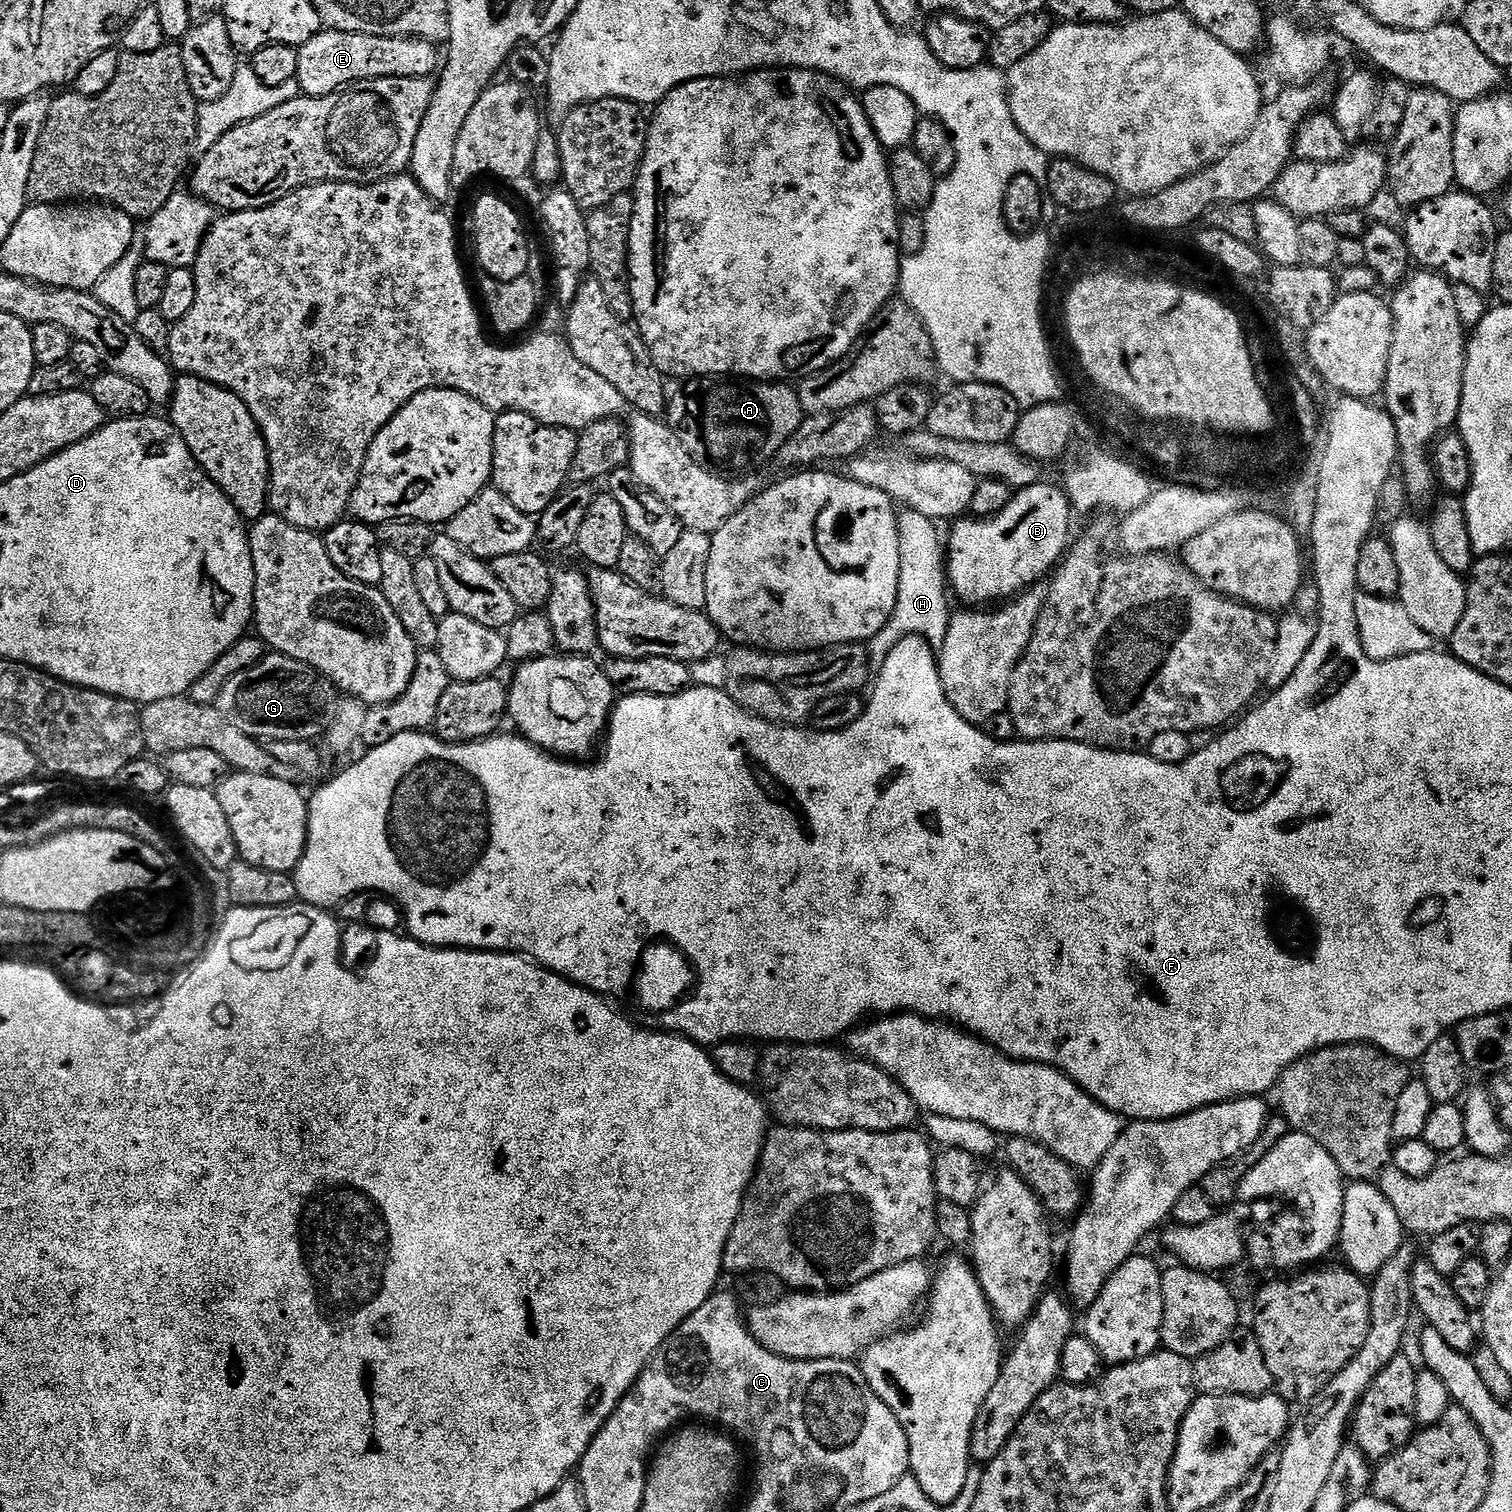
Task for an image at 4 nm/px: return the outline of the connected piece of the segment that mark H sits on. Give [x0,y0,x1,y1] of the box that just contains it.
[870,510,950,662]

